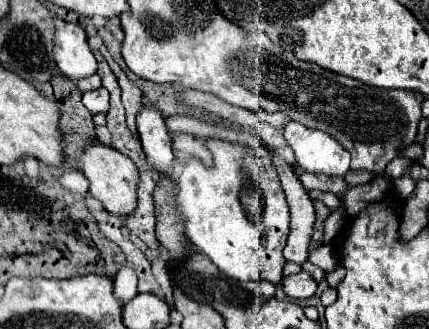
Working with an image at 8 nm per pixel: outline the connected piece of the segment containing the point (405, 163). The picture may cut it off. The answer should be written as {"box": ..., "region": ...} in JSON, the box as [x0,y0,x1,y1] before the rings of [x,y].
{"box":[386,157,413,180],"region":[[[406,157],[393,159],[386,167],[386,173],[392,180],[401,177],[412,165],[413,161]]]}

